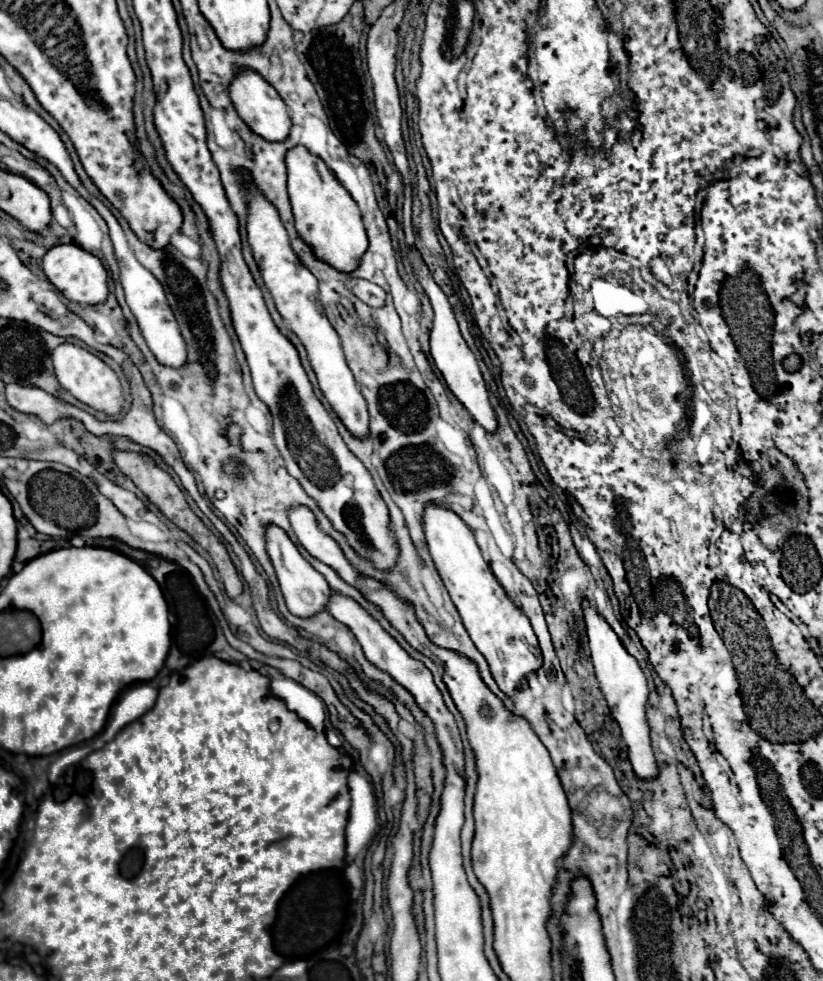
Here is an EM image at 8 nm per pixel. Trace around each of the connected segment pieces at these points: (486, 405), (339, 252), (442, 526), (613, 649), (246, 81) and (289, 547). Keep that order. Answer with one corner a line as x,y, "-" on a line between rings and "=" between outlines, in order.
410,252
410,262
412,262
412,270
414,270
414,276
418,278
418,282
422,284
424,292
428,294
430,298
430,304
434,308
434,324
432,324
432,332
430,332
430,354
436,362
436,368
442,372
448,388
454,392
454,396
466,406
466,410
472,414
472,418
482,426
486,428
488,432
496,432
496,416
494,416
494,410
490,406
490,400
488,400
488,392
486,392
486,384
484,384
484,378
478,370
478,362
476,362
476,356
472,354
472,350
468,348
468,344
464,342
462,334
460,334
460,328
458,328
458,322
454,318
454,312
452,312
452,306
446,298
446,294
440,290
440,286
434,282
428,266
424,264
424,260
420,258
418,252
=
294,146
286,152
288,168
288,194
296,220
296,230
312,246
320,260
332,264
340,272
352,272
358,268
360,256
368,248
368,238
362,226
360,210
350,192
330,172
320,156
314,156
304,146
=
428,502
422,514
422,524
436,570
446,590
450,592
450,598
456,604
460,616
464,618
462,622
472,642
486,656
492,676
502,692
512,696
514,690
520,686
522,678
526,678
530,672
536,672
536,668
540,668
542,664
540,646
528,616
522,612
520,606
512,602
512,598
500,586
488,562
482,558
482,552
474,540
474,532
456,512
=
588,598
582,600
582,610
584,610
586,630
588,630
588,640
590,640
590,658
596,668
596,678
598,678
598,684
600,684
604,696
606,696
612,716
616,718
616,722
622,728
622,738
628,744
628,758
634,766
636,776
654,778
658,768
656,768
654,752
650,746
650,728
646,722
646,702
648,702
646,676
640,670
636,658
626,652
626,648
622,646
616,632
610,628
606,618
588,602
=
240,68
236,72
236,76
232,78
232,84
230,84
230,98
232,98
232,104
238,112
238,116
252,128
252,132
256,132
272,142
286,140
290,126
292,126
286,104
280,98
280,94
276,92
276,88
272,84
268,84
256,70
=
268,524
266,526
266,552
268,552
270,560
272,560
272,566
276,570
276,576
278,576
278,582
280,582
286,606
288,606
288,610
292,614
296,614
296,616
314,616
320,610
326,610
326,606
328,606
328,592
330,592
328,582
324,580
324,576
318,570
314,570
304,560
304,556
296,548
296,544
276,524

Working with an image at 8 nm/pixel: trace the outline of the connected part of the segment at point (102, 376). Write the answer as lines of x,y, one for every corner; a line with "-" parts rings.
64,342
52,350
52,362
54,362
54,372
56,372
58,382
80,402
84,402
100,412
106,412
106,414
116,414
118,410
122,410
124,398
122,398
122,386
118,382
118,376
96,354
92,354
90,350
78,346
78,344

